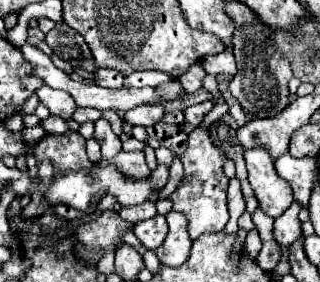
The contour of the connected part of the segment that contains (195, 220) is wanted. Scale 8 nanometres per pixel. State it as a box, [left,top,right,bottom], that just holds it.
[170,129,228,239]

